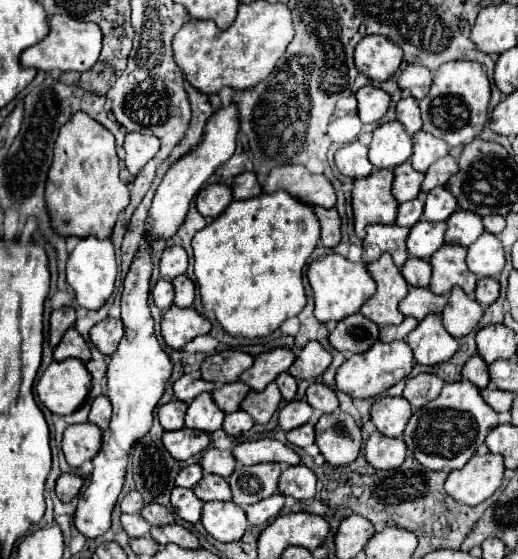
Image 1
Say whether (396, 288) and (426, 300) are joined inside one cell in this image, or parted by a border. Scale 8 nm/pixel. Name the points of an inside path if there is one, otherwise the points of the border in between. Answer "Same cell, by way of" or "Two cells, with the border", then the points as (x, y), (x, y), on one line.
Two cells, with the border (406, 317), (398, 309), (398, 305), (399, 302), (401, 302), (401, 300), (403, 300), (403, 298), (405, 298), (405, 296), (409, 293), (410, 287)

